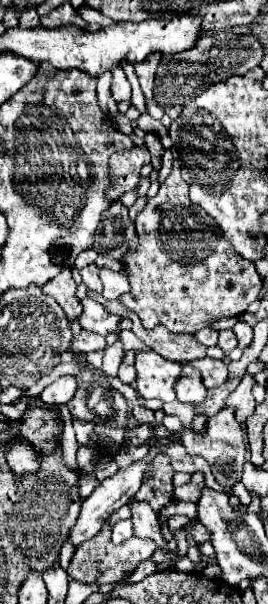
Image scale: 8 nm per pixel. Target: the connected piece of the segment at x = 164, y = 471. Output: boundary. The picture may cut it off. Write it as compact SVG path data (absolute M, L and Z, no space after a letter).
M165 453L155 455L143 477L141 489L135 493L133 501L147 501L153 511L161 511L173 499L173 467Z

